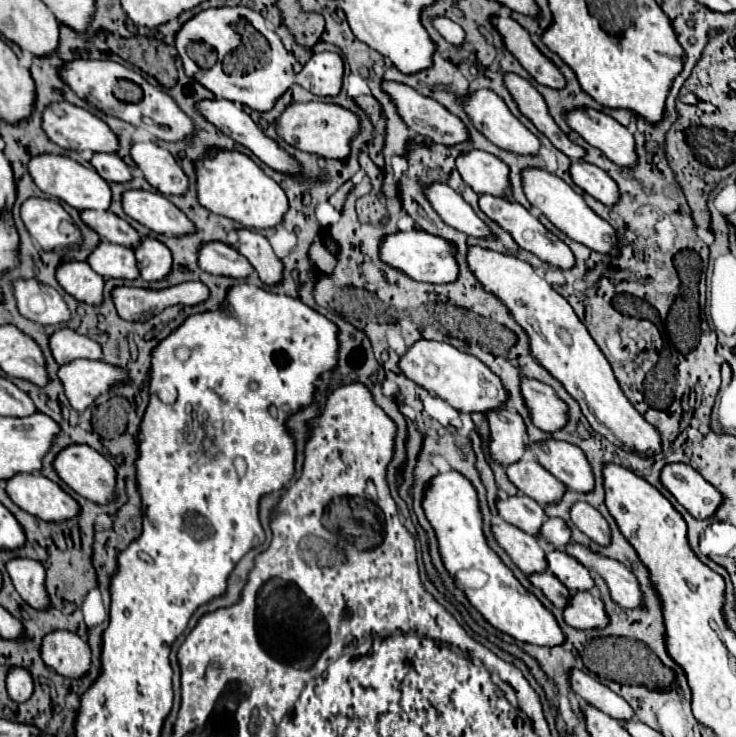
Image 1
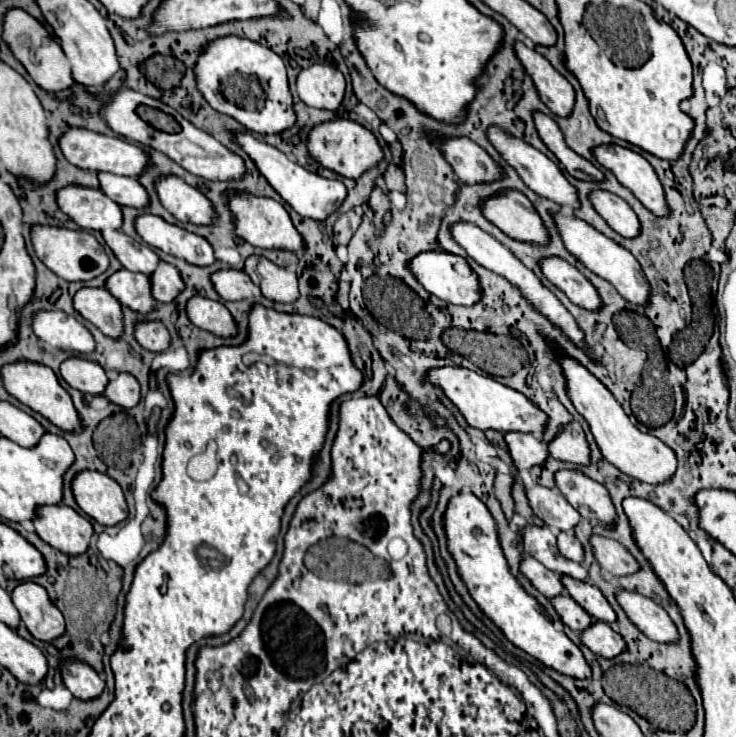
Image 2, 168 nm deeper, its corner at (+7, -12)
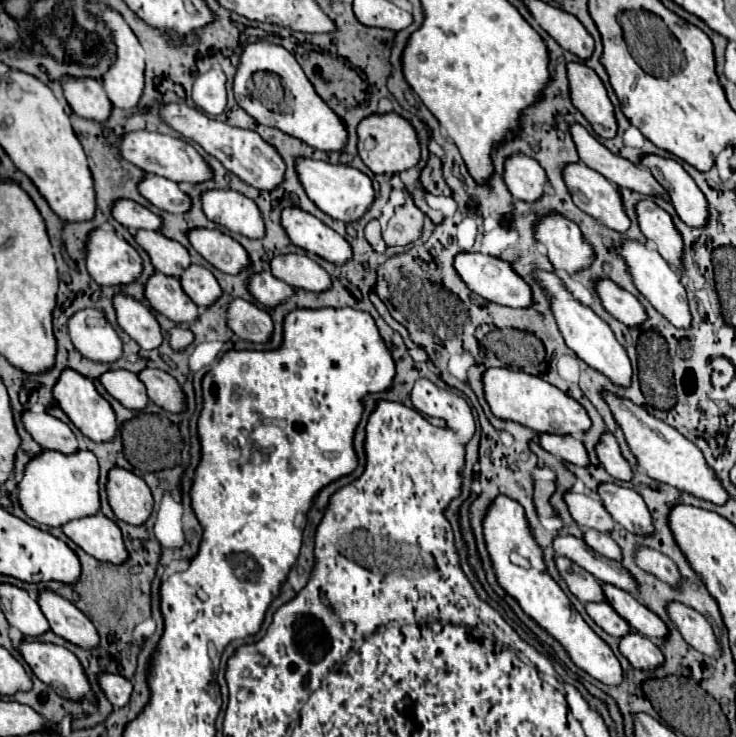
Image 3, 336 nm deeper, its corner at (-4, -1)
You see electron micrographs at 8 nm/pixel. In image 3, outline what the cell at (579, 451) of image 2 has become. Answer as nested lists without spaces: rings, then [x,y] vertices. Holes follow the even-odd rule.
[[[605,431],[599,439],[599,443],[595,445],[595,453],[601,461],[601,465],[605,467],[605,471],[615,477],[615,479],[621,479],[621,481],[629,481],[631,479],[631,467],[629,463],[623,459],[621,451],[619,451],[619,445],[615,441],[615,437]]]

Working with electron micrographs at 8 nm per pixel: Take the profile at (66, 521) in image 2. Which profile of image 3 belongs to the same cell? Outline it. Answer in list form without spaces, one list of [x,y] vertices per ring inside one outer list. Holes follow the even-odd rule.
[[[103,513],[67,521],[61,529],[75,545],[99,561],[123,563],[127,559],[119,527]]]

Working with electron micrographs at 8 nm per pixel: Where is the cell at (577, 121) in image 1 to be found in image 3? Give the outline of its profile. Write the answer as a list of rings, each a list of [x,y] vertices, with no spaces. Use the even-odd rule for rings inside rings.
[[[643,155],[639,163],[641,167],[649,169],[651,175],[669,193],[671,203],[683,223],[691,227],[703,227],[707,223],[707,201],[695,181],[675,159]]]

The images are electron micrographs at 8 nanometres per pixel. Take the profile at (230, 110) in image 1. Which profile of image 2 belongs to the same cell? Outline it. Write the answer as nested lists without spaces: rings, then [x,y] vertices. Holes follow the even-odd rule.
[[[236,134],[236,142],[250,154],[250,158],[256,162],[258,170],[266,176],[266,180],[270,182],[270,186],[304,218],[312,218],[312,220],[326,220],[332,212],[336,212],[342,202],[348,196],[348,188],[340,182],[340,180],[330,180],[324,176],[318,176],[302,166],[298,166],[296,162],[288,160],[286,154],[282,154],[280,150],[276,150],[274,146],[268,146],[256,138],[252,138],[250,134]]]

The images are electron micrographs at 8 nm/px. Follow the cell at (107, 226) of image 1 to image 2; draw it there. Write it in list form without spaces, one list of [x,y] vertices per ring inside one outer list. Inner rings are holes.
[[[106,230],[104,240],[116,254],[116,258],[122,262],[122,266],[130,272],[142,272],[150,276],[156,270],[156,264],[160,262],[158,254],[152,248],[136,242],[120,230]]]

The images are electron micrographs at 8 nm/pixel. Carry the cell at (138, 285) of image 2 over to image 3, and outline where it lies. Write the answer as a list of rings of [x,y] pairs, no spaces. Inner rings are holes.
[[[155,271],[145,283],[145,299],[151,309],[175,323],[189,323],[197,313],[197,305],[183,293],[179,279]]]

